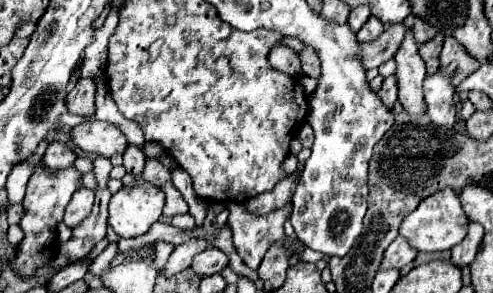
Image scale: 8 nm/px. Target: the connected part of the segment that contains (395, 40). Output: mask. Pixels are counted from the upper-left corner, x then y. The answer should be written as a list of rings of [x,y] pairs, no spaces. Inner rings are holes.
[[[390,25],[376,41],[372,43],[360,43],[360,61],[364,69],[372,69],[388,61],[400,47],[400,41],[404,37],[406,27],[404,25]]]

